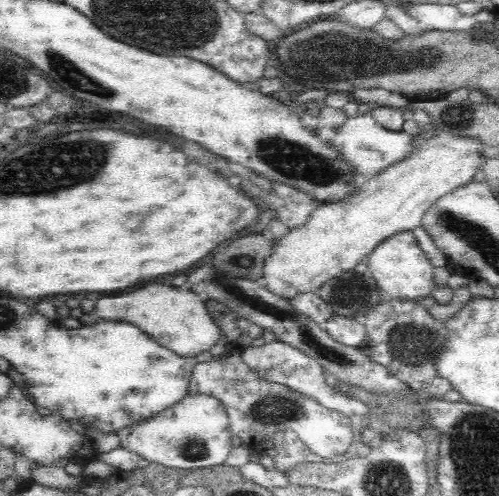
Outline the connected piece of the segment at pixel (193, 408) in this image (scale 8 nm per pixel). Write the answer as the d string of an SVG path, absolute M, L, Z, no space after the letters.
M190 392L176 405L149 417L147 420L128 426L115 433L121 441L121 447L137 453L140 457L170 469L194 469L194 467L212 467L225 463L230 453L232 435L225 407L214 396L205 396Z

